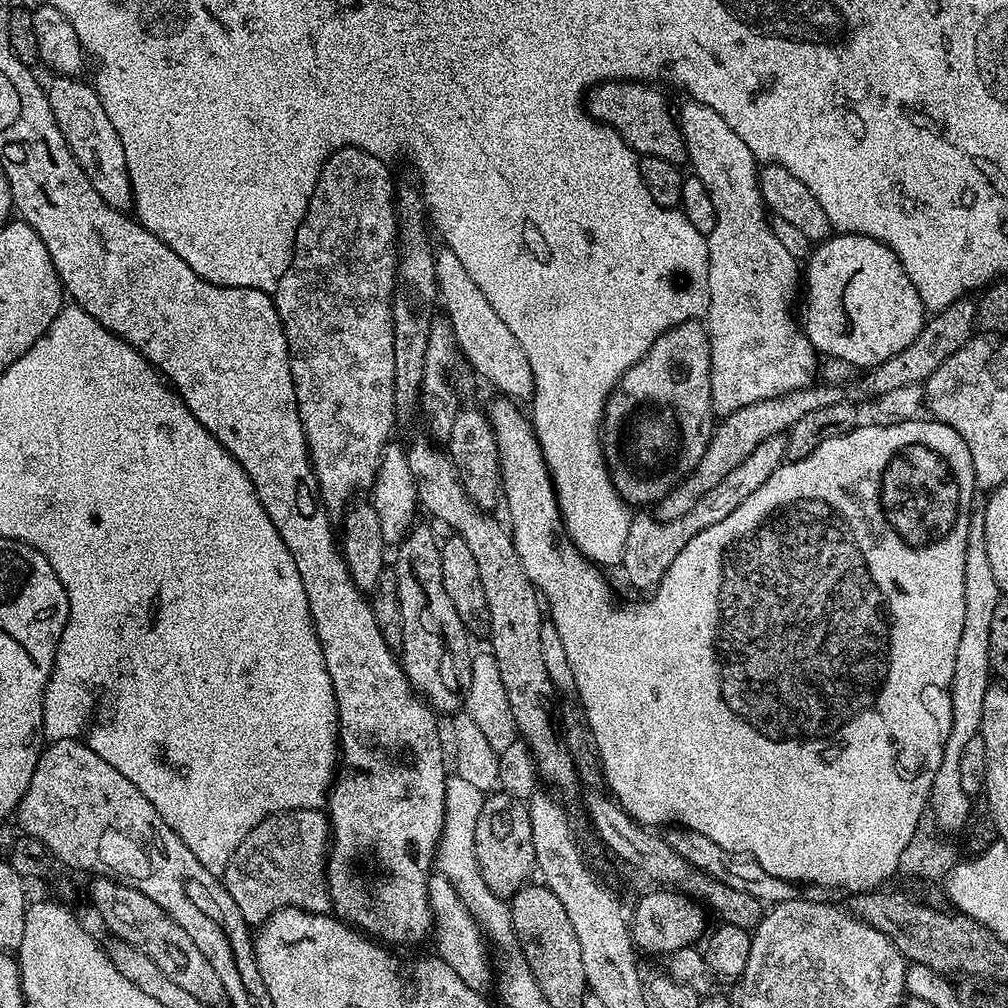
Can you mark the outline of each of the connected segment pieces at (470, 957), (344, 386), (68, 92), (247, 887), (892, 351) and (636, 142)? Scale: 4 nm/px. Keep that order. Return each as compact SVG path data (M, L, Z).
M434 872L428 879L428 901L432 908L432 943L434 942L436 948L435 955L446 961L471 989L487 991L491 980L493 983L494 974L492 978L483 929L470 914L469 908L455 890L453 883L439 872Z
M339 148L324 164L314 194L308 203L306 214L296 235L296 248L292 251L292 261L282 274L274 290L276 309L280 321L284 323L284 333L288 339L288 361L292 367L292 384L296 387L298 414L302 422L304 437L308 443L308 455L312 457L312 468L316 472L316 482L320 485L320 499L329 513L340 514L349 507L352 495L359 488L371 489L376 481L376 471L384 453L384 445L393 439L392 427L398 422L395 402L395 356L394 330L392 329L392 296L398 287L396 266L398 263L398 217L396 215L396 193L398 184L392 181L392 172L385 161L374 154L363 152L361 148Z
M57 75L55 79L52 85L47 85L46 91L50 110L54 110L54 118L58 122L58 130L62 130L62 138L66 138L66 146L70 146L86 178L90 178L90 186L94 186L94 190L98 190L112 208L127 213L134 204L134 186L126 170L128 153L122 150L118 130L114 130L114 122L106 115L103 99L84 78Z
M321 809L294 810L266 816L242 838L242 846L234 850L222 883L230 890L230 898L242 910L242 918L250 926L259 926L284 908L303 908L319 913L322 881L330 851L330 825Z
M856 232L833 234L813 247L812 255L806 261L806 287L802 292L802 304L803 300L802 327L817 353L850 362L858 370L874 369L906 350L906 346L918 338L926 319L922 298L918 298L918 290L914 290L914 282L906 274L894 250Z
M636 78L607 80L587 93L586 111L596 120L609 124L624 139L624 143L632 147L633 153L666 158L672 164L683 165L686 160L684 139L674 108L668 105L667 98L658 89L652 87L656 86Z

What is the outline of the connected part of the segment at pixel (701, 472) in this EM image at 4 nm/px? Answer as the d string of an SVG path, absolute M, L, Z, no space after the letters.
M820 382L787 392L778 398L764 399L762 402L751 403L750 406L727 413L721 419L723 421L721 423L719 421L715 425L706 454L699 460L695 468L685 475L686 478L673 483L671 490L653 505L652 515L663 524L682 518L687 511L692 510L697 505L701 497L718 485L730 470L742 463L762 441L785 433L803 415L810 414L811 411L818 410L819 407L833 405L842 399L844 399L842 386Z

